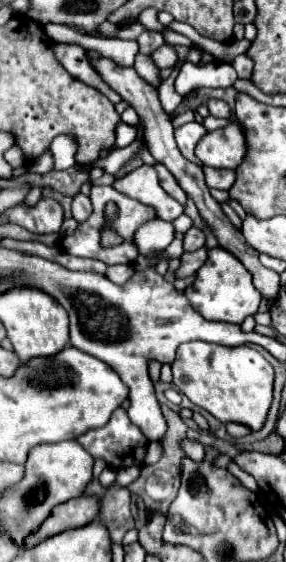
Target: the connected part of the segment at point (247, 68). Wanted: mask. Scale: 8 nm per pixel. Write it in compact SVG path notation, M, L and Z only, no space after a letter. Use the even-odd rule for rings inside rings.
M239 54L233 60L233 68L237 70L239 78L251 78L251 74L253 74L253 60L247 54Z

